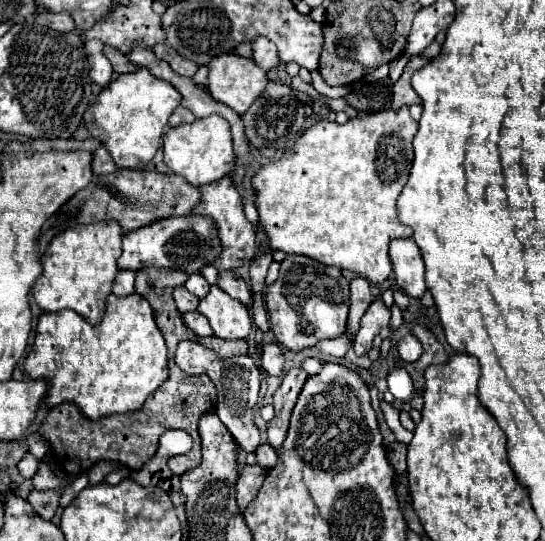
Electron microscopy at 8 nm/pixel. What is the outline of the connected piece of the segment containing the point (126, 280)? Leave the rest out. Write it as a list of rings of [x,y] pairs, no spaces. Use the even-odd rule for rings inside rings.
[[[120,270],[120,272],[118,272],[118,278],[116,278],[116,282],[114,282],[112,292],[114,292],[116,296],[132,294],[132,292],[134,292],[134,278],[136,278],[136,272],[134,272],[134,270]]]

